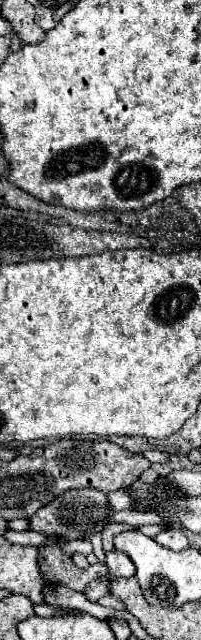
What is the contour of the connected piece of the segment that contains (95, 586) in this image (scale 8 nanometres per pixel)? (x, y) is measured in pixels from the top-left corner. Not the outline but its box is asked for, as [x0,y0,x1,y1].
[84,579,108,602]

